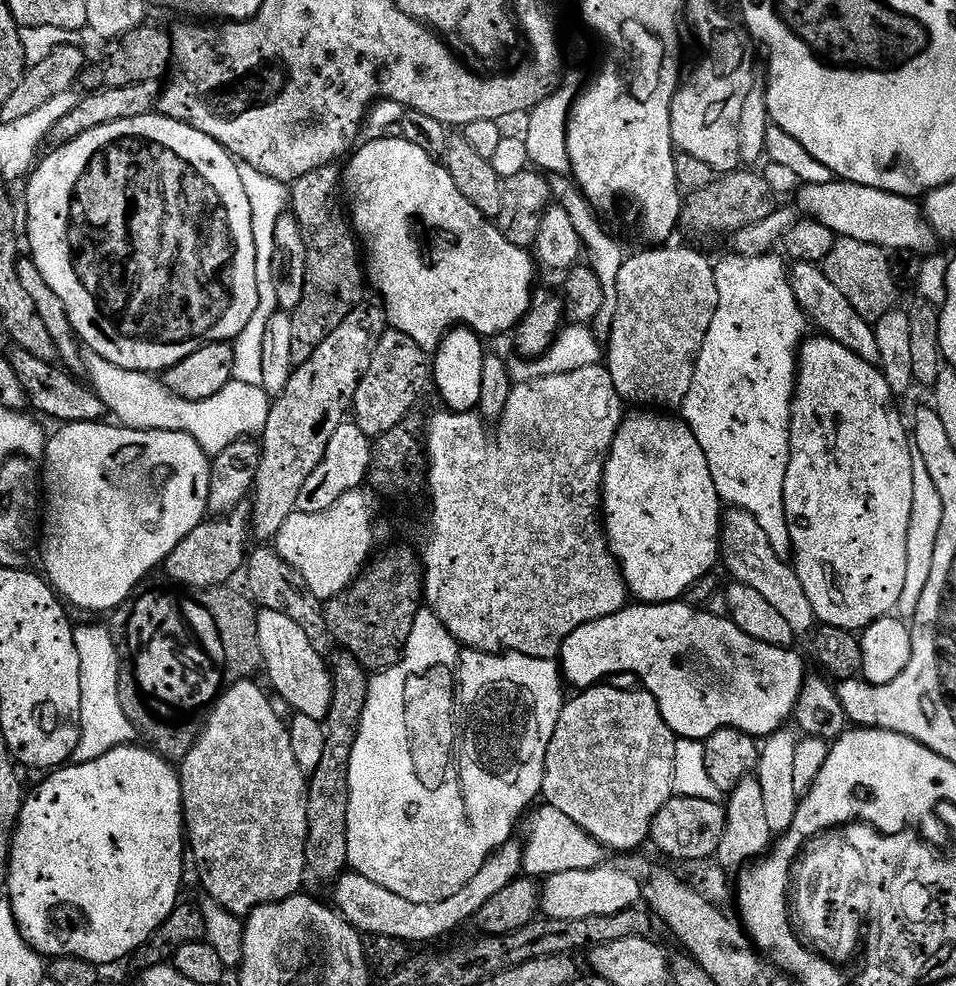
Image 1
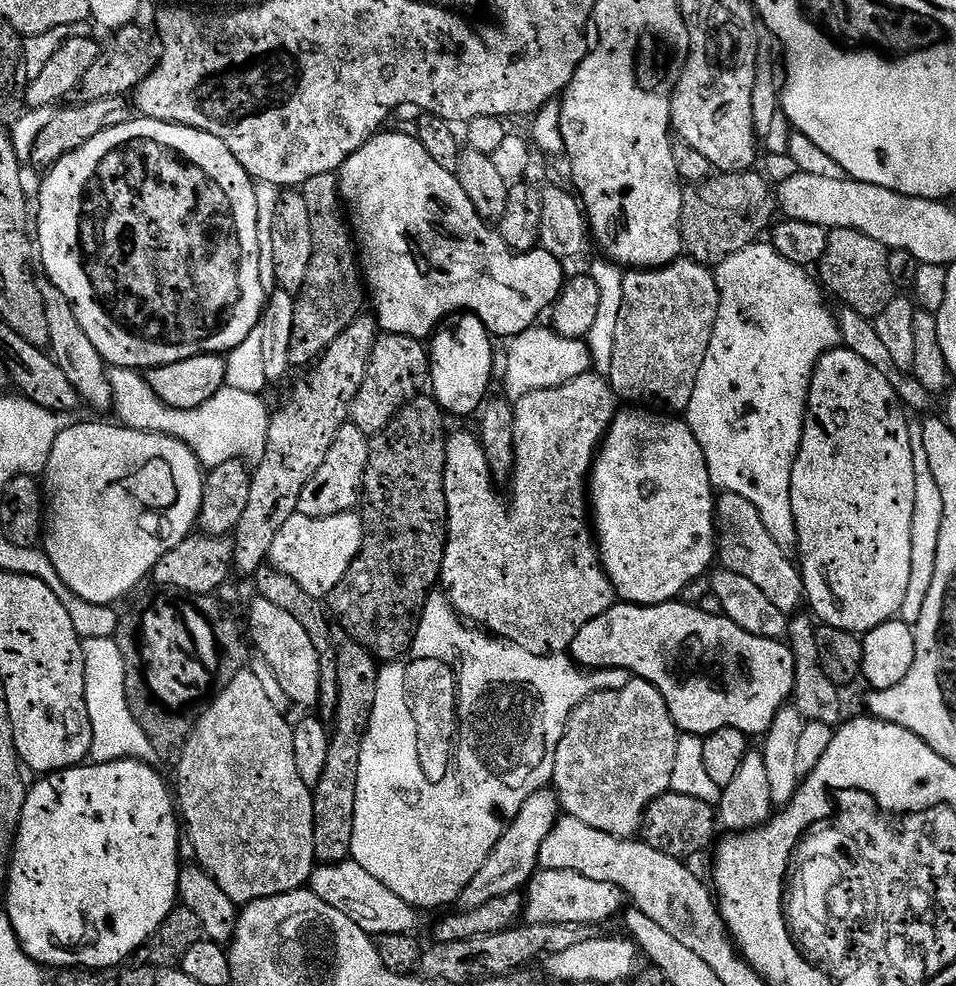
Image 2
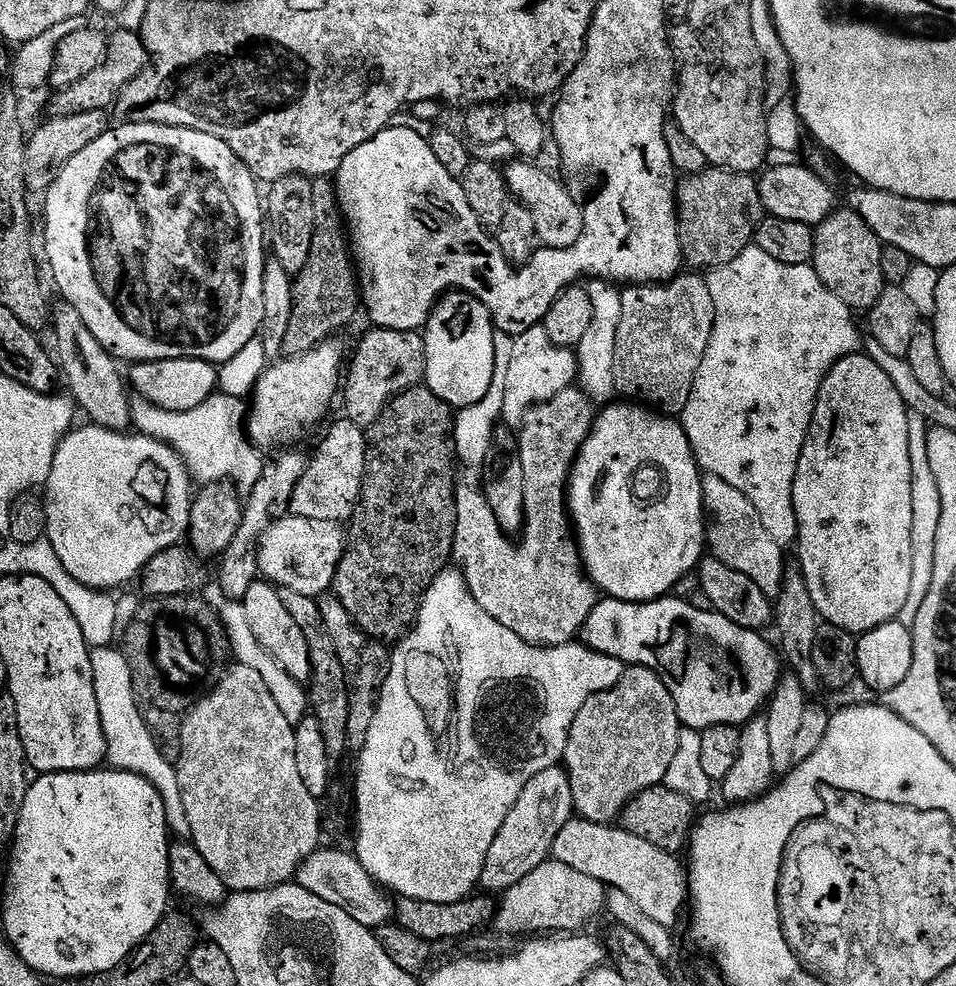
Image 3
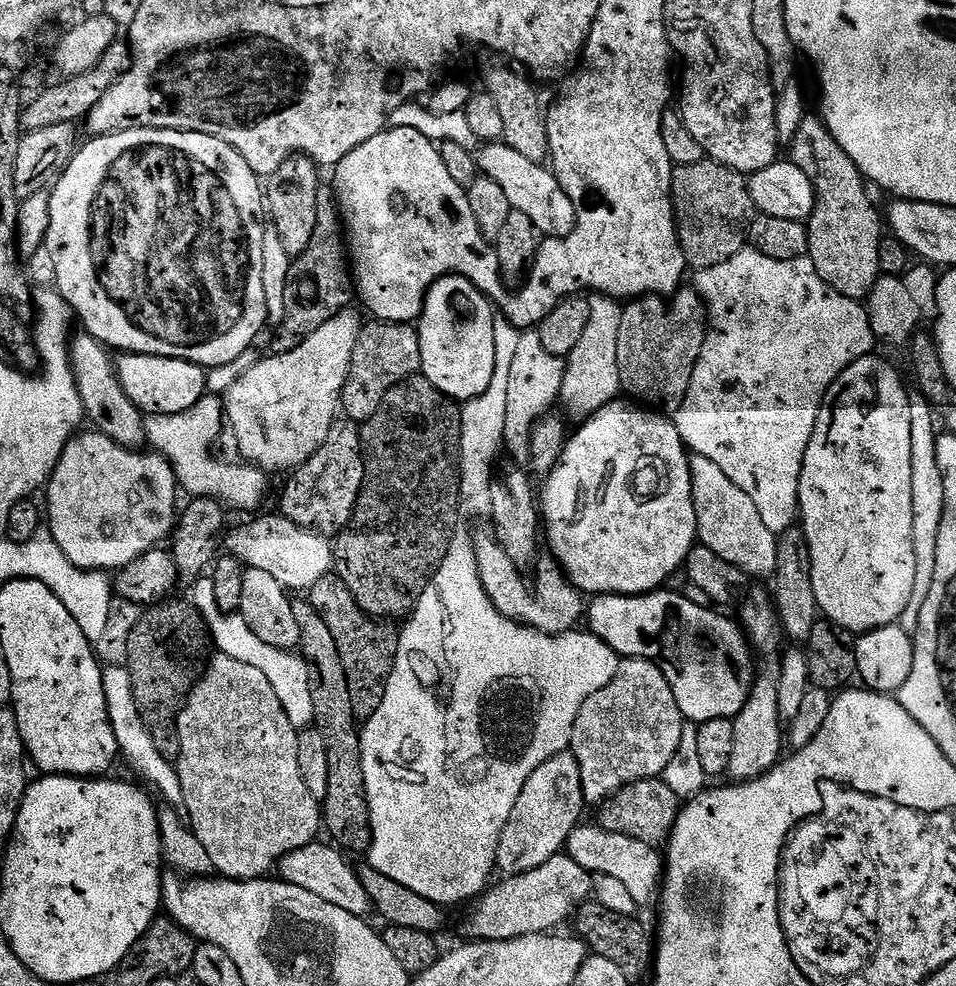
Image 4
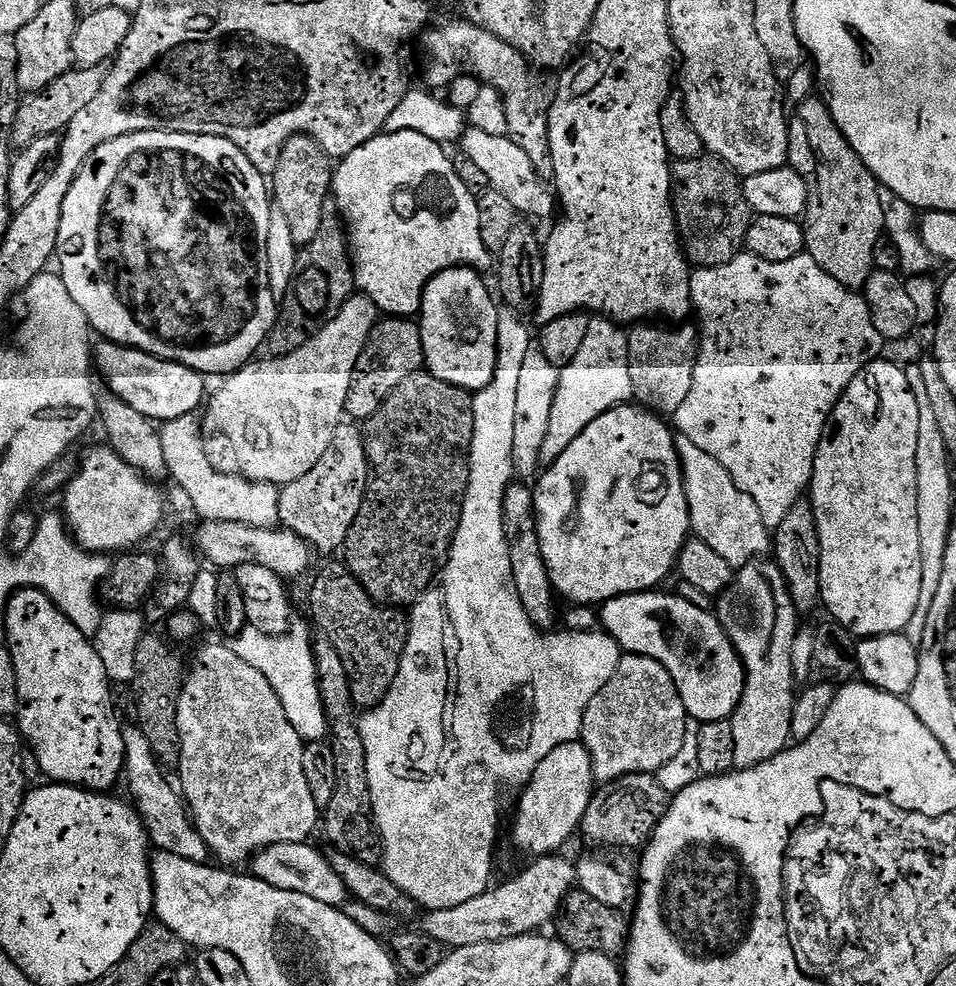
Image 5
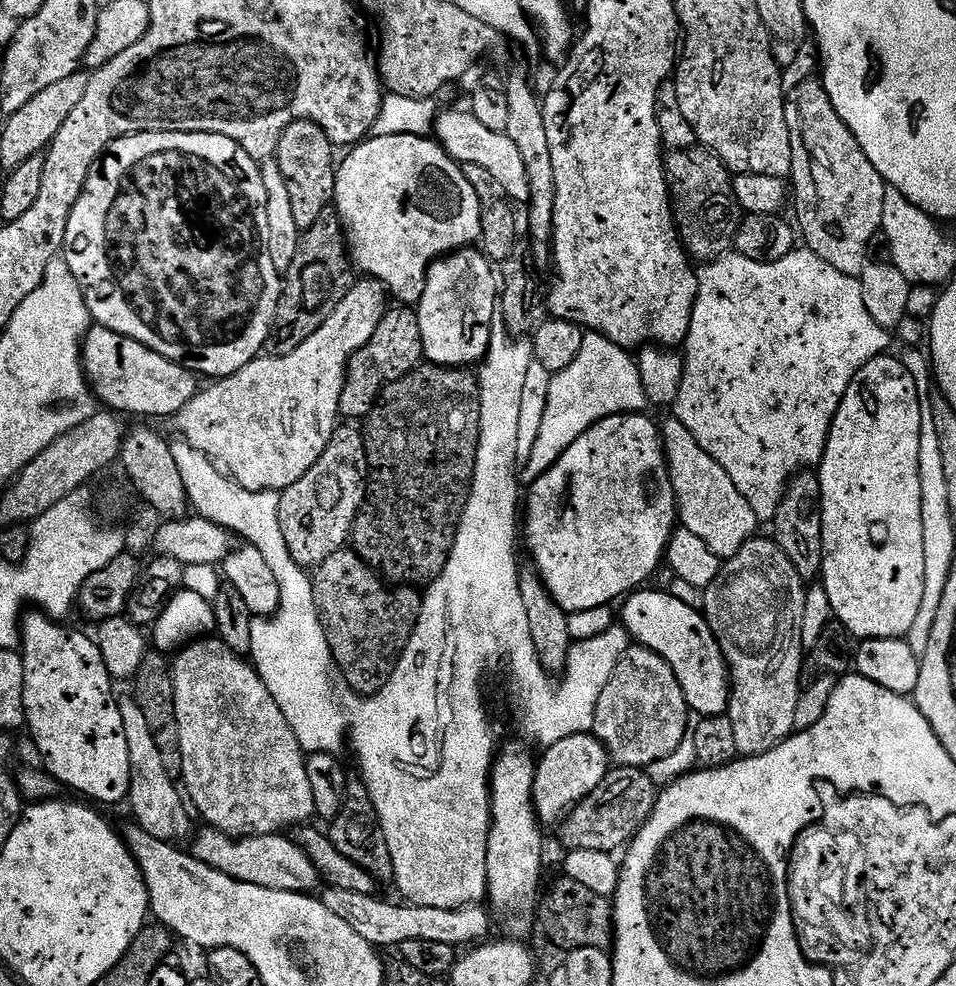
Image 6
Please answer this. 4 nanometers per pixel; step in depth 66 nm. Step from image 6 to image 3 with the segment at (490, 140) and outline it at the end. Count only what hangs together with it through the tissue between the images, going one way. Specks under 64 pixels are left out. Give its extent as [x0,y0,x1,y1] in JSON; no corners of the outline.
[503,163,584,248]

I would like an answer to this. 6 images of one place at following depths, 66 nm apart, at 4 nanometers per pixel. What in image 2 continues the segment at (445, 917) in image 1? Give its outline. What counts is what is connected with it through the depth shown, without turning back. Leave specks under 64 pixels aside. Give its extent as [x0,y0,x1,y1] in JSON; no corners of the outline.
[310,787,561,938]

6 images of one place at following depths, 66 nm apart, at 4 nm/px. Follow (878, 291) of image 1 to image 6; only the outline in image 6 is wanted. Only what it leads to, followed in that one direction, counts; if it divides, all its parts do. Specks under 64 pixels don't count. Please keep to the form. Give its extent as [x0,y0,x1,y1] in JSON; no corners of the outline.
[786,78,886,277]

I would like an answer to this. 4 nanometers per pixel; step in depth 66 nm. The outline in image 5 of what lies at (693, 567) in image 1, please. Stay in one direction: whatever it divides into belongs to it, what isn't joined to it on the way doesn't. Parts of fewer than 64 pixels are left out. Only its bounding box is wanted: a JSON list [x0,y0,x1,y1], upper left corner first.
[535,404,690,606]

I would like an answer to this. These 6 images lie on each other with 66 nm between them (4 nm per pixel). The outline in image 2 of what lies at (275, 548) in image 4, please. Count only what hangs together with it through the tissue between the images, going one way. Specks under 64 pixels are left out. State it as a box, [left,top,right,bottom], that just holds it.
[268,511,364,601]

